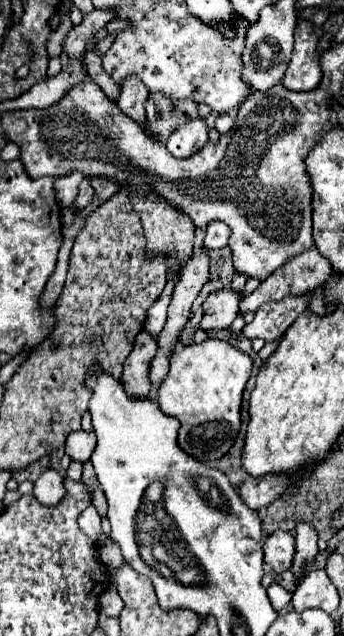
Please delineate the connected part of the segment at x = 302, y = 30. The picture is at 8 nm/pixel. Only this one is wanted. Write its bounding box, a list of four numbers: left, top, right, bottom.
[283,20,321,92]

